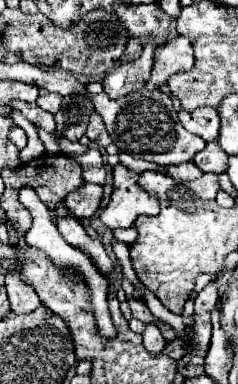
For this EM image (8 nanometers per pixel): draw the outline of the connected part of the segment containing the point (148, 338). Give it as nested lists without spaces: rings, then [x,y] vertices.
[[[148,324],[146,326],[146,332],[144,332],[144,346],[150,354],[162,354],[162,350],[166,348],[166,340],[164,336],[160,334],[160,330],[154,326],[154,324]]]

